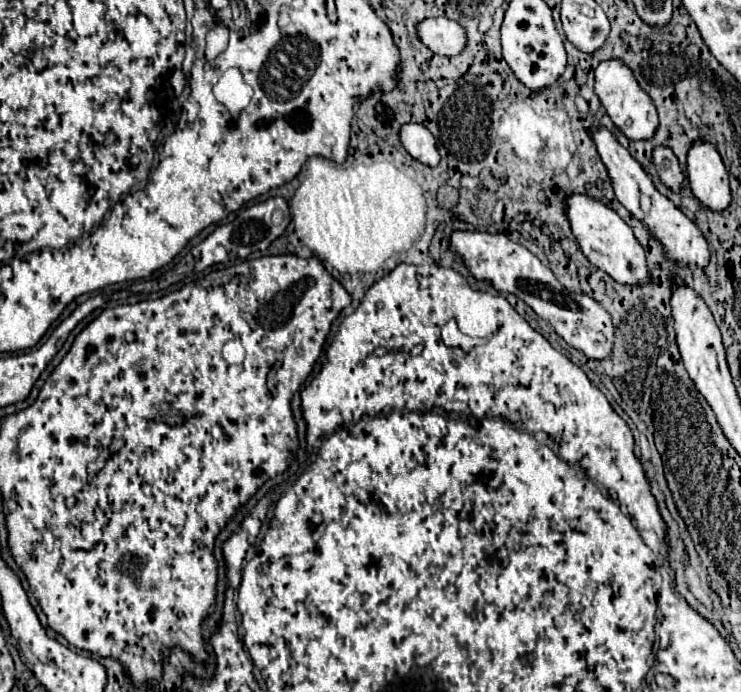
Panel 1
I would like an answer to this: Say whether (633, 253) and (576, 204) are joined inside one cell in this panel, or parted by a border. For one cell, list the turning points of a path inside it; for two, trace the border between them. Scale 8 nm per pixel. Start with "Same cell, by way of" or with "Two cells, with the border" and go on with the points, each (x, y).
Same cell, by way of (619, 241), (588, 233)

